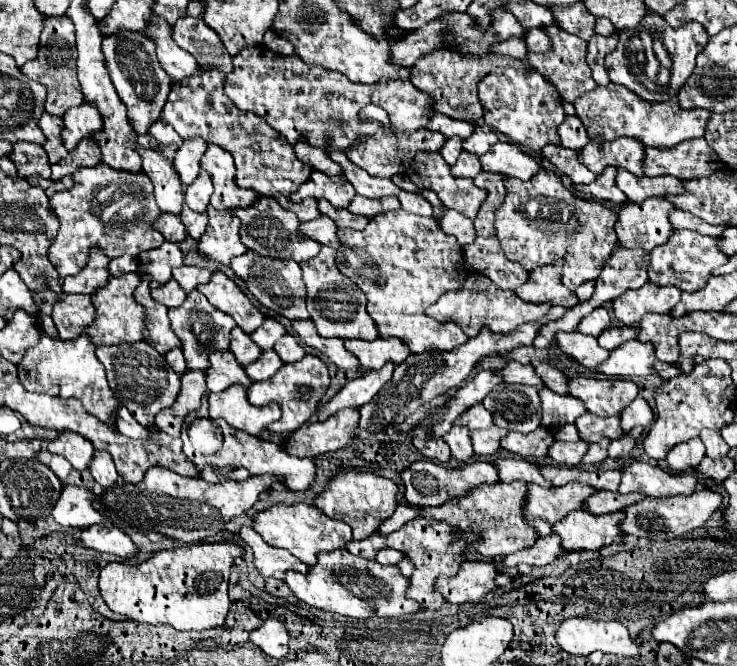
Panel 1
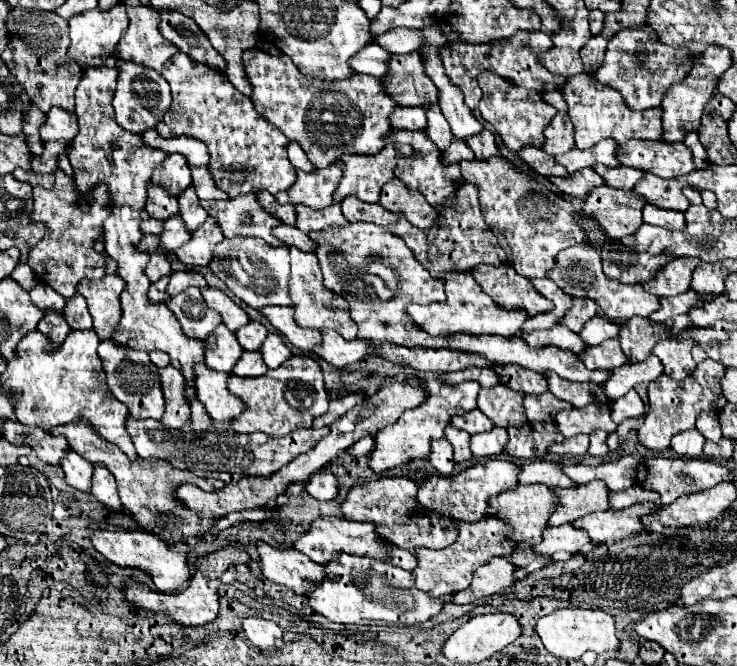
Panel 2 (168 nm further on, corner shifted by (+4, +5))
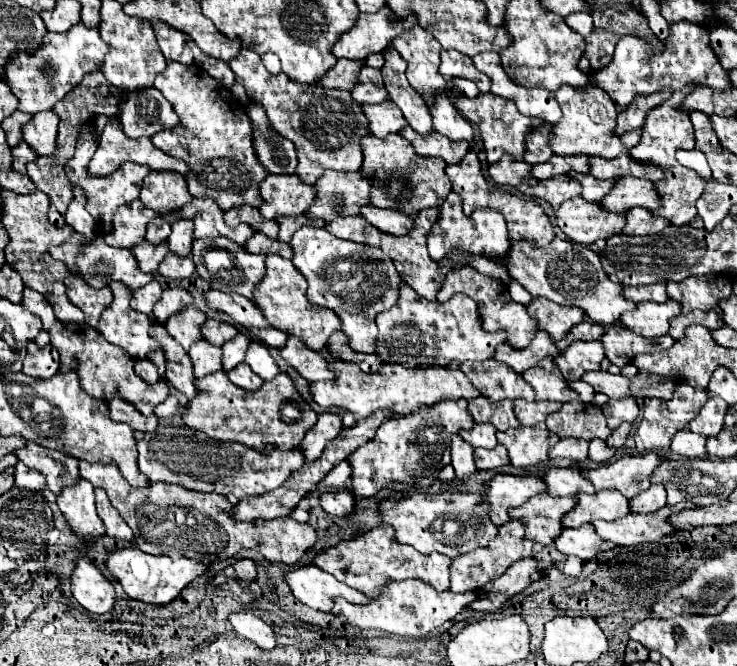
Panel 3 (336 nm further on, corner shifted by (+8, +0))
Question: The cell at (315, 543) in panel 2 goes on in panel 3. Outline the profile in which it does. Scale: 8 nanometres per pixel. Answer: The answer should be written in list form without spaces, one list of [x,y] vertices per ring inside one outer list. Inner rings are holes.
[[[379,526],[373,528],[353,540],[343,540],[335,548],[329,548],[327,552],[321,552],[315,556],[315,564],[321,570],[327,570],[333,574],[339,582],[361,590],[369,598],[381,596],[381,588],[389,584],[391,580],[405,580],[405,578],[417,578],[427,584],[431,584],[435,590],[445,592],[449,590],[449,568],[451,558],[443,554],[419,554],[411,546],[403,546],[395,538],[395,530],[391,526]]]

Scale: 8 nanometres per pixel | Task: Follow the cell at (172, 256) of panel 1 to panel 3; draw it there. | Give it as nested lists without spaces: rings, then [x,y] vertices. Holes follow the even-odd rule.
[[[73,234],[67,242],[63,242],[61,246],[53,246],[47,250],[51,254],[51,258],[63,262],[67,266],[69,272],[73,272],[75,276],[81,276],[91,288],[103,288],[107,282],[115,280],[115,282],[123,282],[127,288],[135,290],[141,288],[143,284],[147,284],[147,280],[151,280],[151,274],[145,274],[139,270],[139,266],[135,264],[135,258],[131,256],[131,252],[127,248],[113,248],[107,246],[105,240],[97,234],[95,240],[85,240],[79,234]]]

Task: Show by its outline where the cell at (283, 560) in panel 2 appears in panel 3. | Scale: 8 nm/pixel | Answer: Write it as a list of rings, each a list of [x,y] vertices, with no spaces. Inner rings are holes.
[[[305,566],[287,572],[287,582],[299,602],[321,612],[331,612],[335,598],[345,598],[353,604],[369,602],[367,596],[363,596],[363,592],[345,586],[335,576],[323,572],[317,566]]]

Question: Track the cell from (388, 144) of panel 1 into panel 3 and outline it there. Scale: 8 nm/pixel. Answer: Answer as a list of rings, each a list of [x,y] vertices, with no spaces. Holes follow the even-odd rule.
[[[327,170],[315,184],[315,200],[305,212],[307,218],[321,218],[325,224],[335,220],[337,216],[357,216],[363,204],[369,204],[369,190],[371,182],[363,180],[359,172],[331,172]]]

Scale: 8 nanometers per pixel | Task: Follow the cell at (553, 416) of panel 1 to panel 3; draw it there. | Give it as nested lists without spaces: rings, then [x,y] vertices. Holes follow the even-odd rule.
[[[515,400],[513,402],[515,416],[523,426],[545,422],[545,418],[551,412],[557,412],[559,408],[561,408],[559,402],[527,402],[527,400]]]

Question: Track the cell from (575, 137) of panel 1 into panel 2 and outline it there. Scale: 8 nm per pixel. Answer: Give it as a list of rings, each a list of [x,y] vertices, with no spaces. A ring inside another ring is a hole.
[[[557,113],[547,125],[545,137],[547,141],[543,145],[543,151],[547,151],[549,155],[561,155],[575,147],[575,129],[571,117],[567,113]]]

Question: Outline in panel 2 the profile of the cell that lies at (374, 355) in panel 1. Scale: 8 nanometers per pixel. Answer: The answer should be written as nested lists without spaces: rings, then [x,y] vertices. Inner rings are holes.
[[[323,331],[323,347],[317,347],[313,353],[331,363],[337,369],[349,367],[361,359],[365,359],[371,351],[369,339],[353,339],[345,341],[335,331]]]

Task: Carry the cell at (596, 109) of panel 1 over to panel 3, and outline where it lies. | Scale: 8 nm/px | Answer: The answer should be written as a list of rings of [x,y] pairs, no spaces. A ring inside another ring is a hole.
[[[563,86],[559,92],[555,92],[555,100],[561,106],[561,120],[551,128],[551,138],[549,138],[549,148],[553,154],[561,156],[573,156],[573,154],[585,154],[585,156],[599,156],[605,160],[611,160],[619,156],[619,152],[629,152],[635,144],[639,144],[639,130],[631,130],[623,136],[615,136],[615,120],[617,120],[617,110],[611,104],[611,98],[607,92],[601,88],[583,86],[583,88],[571,88]]]

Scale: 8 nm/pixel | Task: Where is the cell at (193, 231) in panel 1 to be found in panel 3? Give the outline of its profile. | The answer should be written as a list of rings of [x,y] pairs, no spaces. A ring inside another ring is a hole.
[[[143,242],[143,244],[135,246],[135,248],[131,248],[131,252],[133,252],[141,272],[155,274],[155,268],[163,260],[163,256],[169,252],[169,248],[167,248],[167,244],[159,244],[159,248],[151,248],[151,244]]]

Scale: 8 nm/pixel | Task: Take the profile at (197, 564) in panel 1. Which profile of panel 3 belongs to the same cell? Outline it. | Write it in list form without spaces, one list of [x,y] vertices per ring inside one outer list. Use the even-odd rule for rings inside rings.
[[[241,560],[229,568],[225,568],[221,574],[217,574],[211,582],[213,584],[225,584],[229,578],[237,578],[237,580],[255,580],[257,578],[257,570],[255,570],[255,562],[253,560]]]

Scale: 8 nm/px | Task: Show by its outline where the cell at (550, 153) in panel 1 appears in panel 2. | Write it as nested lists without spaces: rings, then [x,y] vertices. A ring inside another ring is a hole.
[[[531,145],[529,147],[523,147],[523,151],[519,151],[519,157],[525,163],[529,163],[541,175],[547,175],[547,177],[551,177],[551,175],[569,177],[569,171],[563,165],[555,163],[555,157],[547,155],[541,147],[531,147]]]

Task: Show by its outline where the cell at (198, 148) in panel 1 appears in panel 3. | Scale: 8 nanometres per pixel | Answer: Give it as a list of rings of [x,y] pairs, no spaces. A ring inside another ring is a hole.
[[[149,172],[147,180],[143,180],[141,202],[157,214],[175,212],[175,208],[181,208],[187,200],[191,200],[187,182],[177,172]]]

